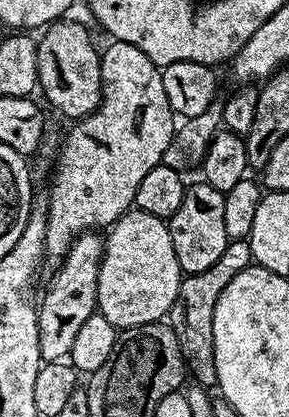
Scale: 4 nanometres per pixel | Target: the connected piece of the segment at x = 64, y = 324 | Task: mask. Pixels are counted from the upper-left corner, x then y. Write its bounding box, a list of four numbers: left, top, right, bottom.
[38,232,104,362]

